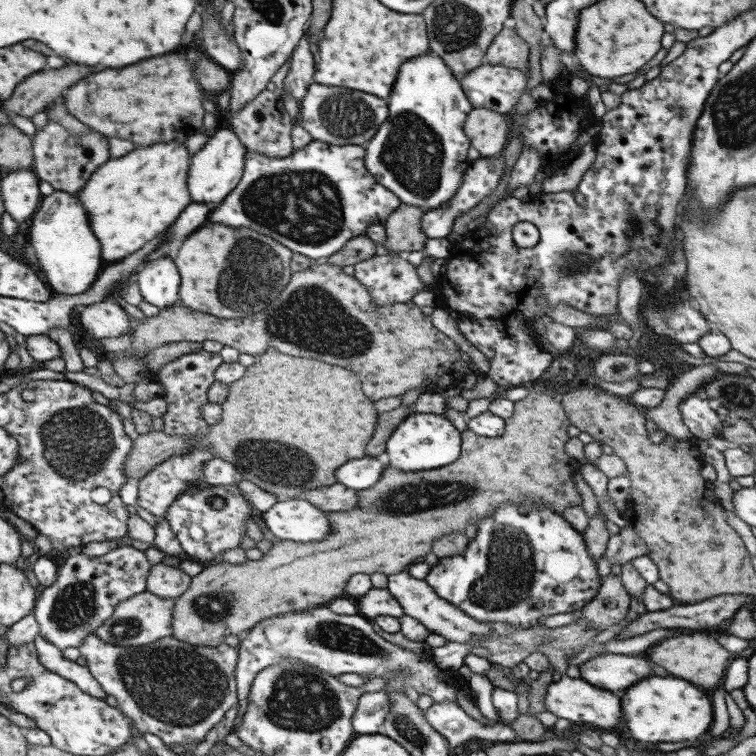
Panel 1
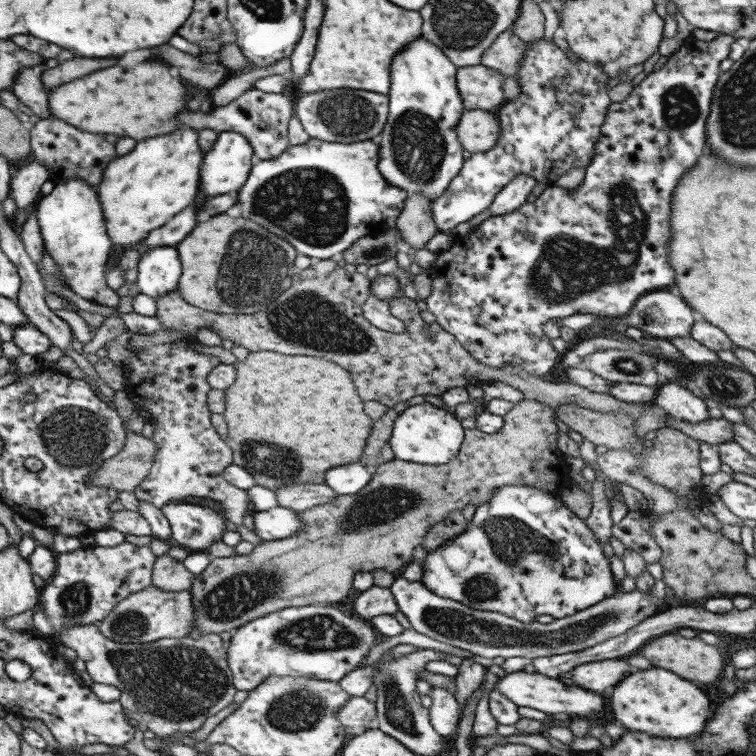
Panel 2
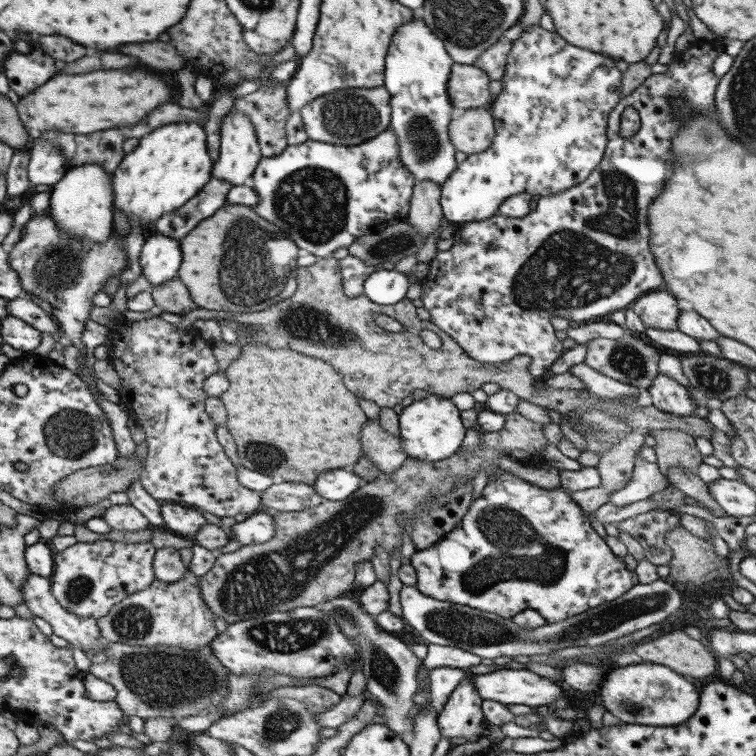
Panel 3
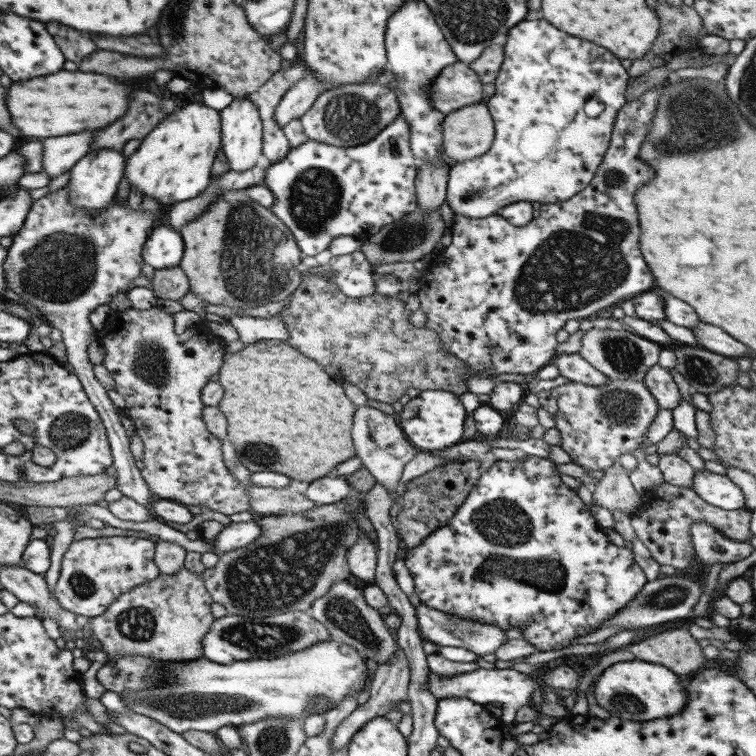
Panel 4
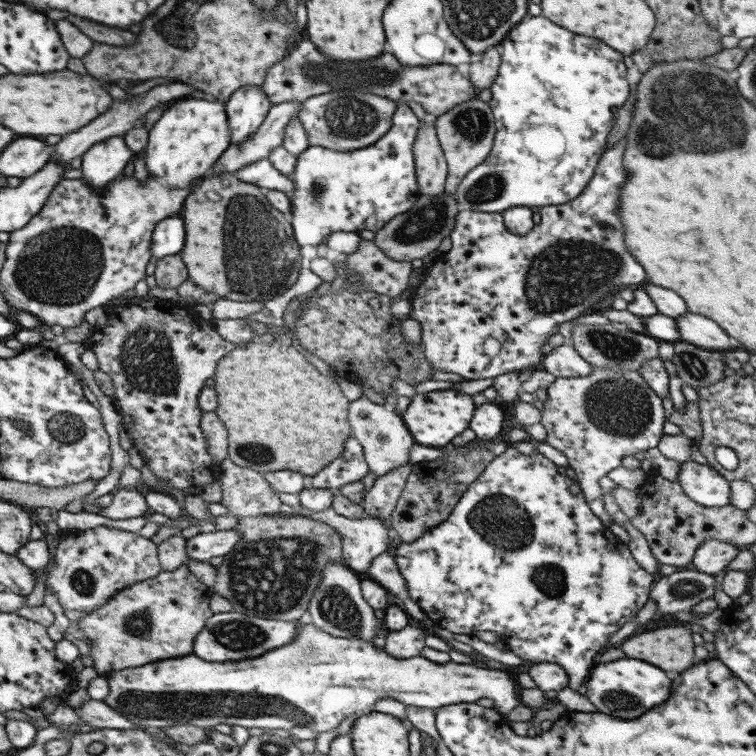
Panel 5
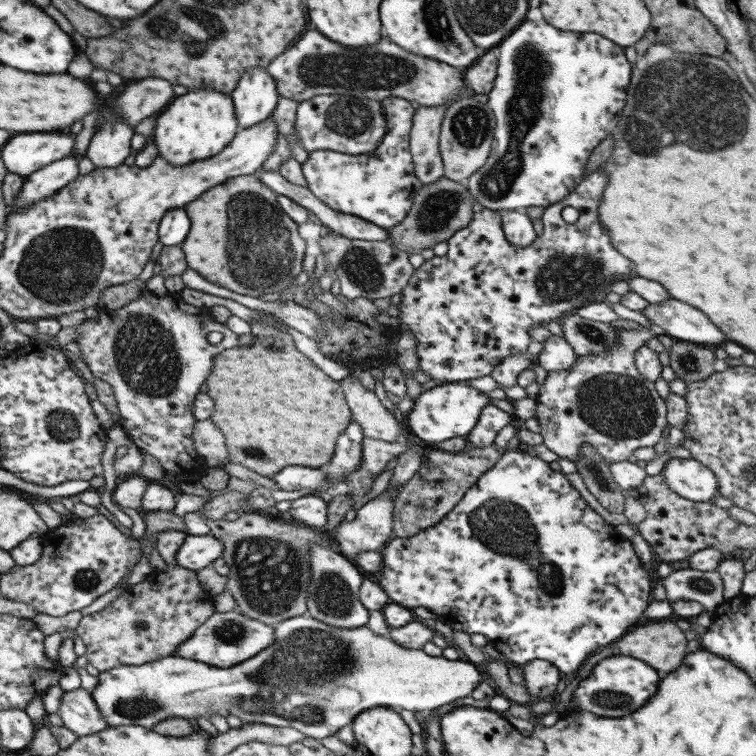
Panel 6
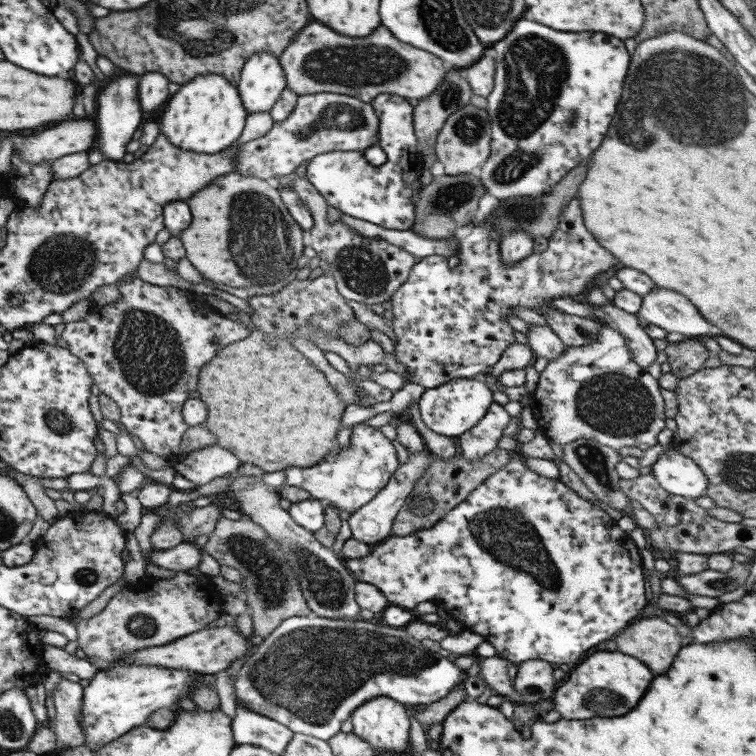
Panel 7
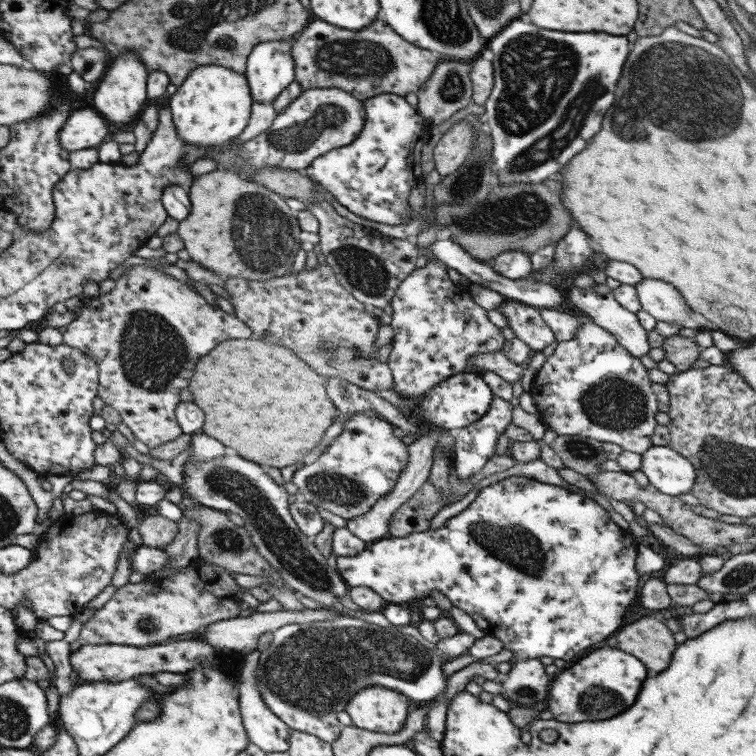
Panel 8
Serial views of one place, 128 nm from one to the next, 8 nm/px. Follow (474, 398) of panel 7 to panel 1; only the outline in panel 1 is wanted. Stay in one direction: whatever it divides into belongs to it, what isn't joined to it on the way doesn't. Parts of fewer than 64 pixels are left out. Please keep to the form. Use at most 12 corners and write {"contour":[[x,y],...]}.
{"contour":[[433,413],[405,416],[388,436],[399,472],[445,467],[460,432]]}

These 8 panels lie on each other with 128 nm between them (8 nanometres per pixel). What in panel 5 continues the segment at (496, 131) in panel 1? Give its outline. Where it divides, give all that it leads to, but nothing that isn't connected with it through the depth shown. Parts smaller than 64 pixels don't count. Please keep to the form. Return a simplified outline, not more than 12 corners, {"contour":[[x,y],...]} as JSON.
{"contour":[[474,98],[433,121],[446,160],[443,191],[487,158],[495,132]]}

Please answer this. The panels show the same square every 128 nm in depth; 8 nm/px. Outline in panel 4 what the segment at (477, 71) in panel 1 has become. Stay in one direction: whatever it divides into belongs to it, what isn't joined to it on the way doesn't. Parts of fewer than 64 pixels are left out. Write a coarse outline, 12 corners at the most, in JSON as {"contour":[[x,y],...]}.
{"contour":[[457,60],[426,92],[445,115],[484,102],[475,72]]}

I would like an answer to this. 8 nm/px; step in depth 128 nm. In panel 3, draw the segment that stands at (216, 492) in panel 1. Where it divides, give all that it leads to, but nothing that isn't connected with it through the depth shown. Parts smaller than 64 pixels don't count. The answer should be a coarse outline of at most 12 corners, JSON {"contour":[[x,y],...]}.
{"contour":[[162,503],[167,531],[187,539],[207,524],[201,512]]}

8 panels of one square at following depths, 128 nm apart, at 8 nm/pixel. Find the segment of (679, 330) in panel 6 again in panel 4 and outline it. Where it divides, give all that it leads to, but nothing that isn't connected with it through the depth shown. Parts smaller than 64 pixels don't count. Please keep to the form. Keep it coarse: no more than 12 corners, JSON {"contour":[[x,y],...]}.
{"contour":[[711,324],[690,331],[699,346],[734,360],[755,356],[741,342]]}

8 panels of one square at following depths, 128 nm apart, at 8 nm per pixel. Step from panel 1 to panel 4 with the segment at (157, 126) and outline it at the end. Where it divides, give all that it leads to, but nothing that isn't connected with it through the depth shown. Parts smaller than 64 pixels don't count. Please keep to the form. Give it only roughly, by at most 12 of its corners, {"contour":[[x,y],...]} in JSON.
{"contour":[[59,70],[13,82],[11,125],[33,139],[103,128],[129,88]]}

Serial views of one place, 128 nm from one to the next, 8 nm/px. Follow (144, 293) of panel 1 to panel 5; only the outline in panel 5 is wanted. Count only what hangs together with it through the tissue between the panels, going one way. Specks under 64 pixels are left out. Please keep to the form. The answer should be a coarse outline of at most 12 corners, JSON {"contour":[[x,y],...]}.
{"contour":[[180,213],[153,229],[149,253],[156,259],[180,253],[185,229]]}

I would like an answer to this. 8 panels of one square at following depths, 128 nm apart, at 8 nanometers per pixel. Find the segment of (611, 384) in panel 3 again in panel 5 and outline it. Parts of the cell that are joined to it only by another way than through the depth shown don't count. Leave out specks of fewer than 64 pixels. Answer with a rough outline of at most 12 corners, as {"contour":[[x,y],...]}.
{"contour":[[571,343],[553,347],[538,368],[555,377],[587,376],[590,364]]}

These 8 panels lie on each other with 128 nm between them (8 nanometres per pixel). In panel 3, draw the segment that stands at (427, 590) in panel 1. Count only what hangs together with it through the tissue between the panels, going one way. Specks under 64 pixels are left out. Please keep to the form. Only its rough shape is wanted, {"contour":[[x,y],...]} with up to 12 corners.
{"contour":[[657,578],[555,624],[399,590],[406,629],[480,658],[597,646],[680,611]]}

